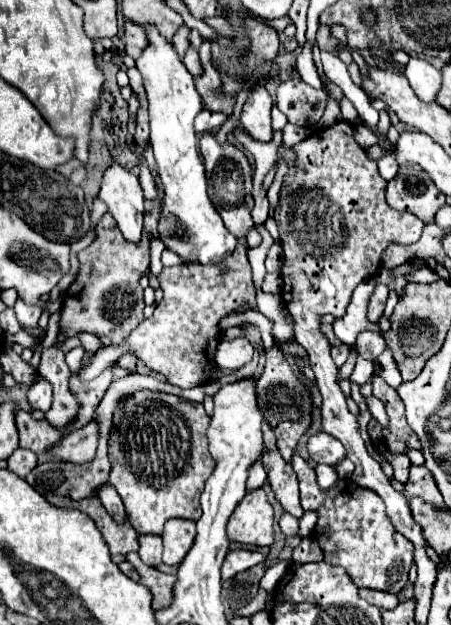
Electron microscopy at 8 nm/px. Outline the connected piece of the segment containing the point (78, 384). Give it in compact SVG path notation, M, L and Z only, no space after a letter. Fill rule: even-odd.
M113 362L111 366L107 366L107 368L101 372L101 376L97 376L97 378L91 380L91 382L83 382L83 380L79 378L79 372L81 372L81 370L73 372L71 392L73 392L75 398L79 400L81 410L79 410L77 422L73 422L71 428L81 428L83 424L87 424L87 422L91 420L97 404L101 402L103 394L107 392L109 384L113 382L113 368L115 368L115 366L117 366L117 362Z

